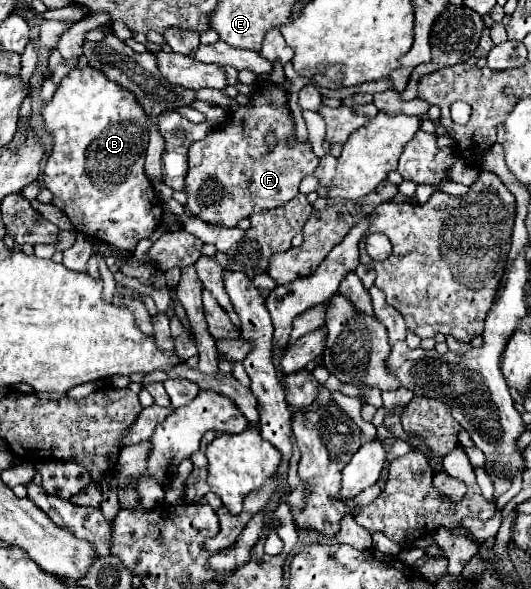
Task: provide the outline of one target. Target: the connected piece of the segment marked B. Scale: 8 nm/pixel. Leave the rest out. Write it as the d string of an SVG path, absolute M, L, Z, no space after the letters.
M90 65L84 69L76 67L62 79L54 97L44 105L42 119L44 131L54 139L54 147L42 175L44 185L52 191L52 205L68 215L76 231L132 253L136 243L144 237L150 237L162 221L162 205L144 173L148 129L144 109L136 101L134 93L108 81L98 69Z

